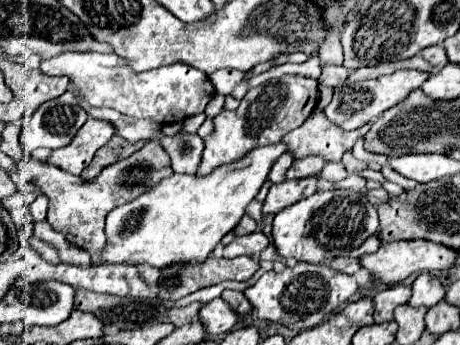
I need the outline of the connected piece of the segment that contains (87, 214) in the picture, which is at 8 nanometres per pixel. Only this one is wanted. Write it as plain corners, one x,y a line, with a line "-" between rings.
147,141
145,147
135,151
131,157
105,167
95,181
83,181
81,177
63,173
61,169
55,169
53,165
47,165
45,161
35,161
29,157
25,157
23,167
29,173
31,183
35,183
37,189
49,199
47,221
51,223
51,227
63,233
67,241
71,241
75,247
85,249
91,255
93,263
101,263
99,253
103,251
103,245
105,245
105,231
103,231
105,215
113,207
125,205
127,201
151,189
161,179
173,175
169,155
165,153
159,141

